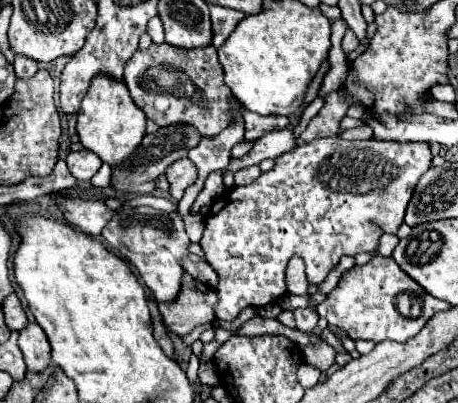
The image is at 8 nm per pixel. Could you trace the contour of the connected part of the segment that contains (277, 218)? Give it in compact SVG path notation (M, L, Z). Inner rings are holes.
M328 136L328 138L318 138L318 140L312 140L308 144L298 144L296 148L292 148L290 152L282 154L278 160L276 160L276 166L270 170L270 172L262 172L260 178L250 184L250 186L234 186L232 190L224 192L210 208L210 214L206 214L206 230L200 238L200 246L202 246L202 252L204 252L204 260L216 270L218 274L218 284L216 284L216 296L218 296L218 302L214 306L214 312L216 312L216 318L218 320L234 320L244 308L252 306L252 308L262 308L266 304L272 304L276 302L280 296L286 294L286 264L290 260L290 256L298 254L304 264L306 264L306 276L308 276L308 282L318 286L324 282L324 278L328 276L328 272L338 264L338 260L342 256L356 256L360 252L372 252L376 246L378 246L378 240L382 234L396 234L398 232L398 226L404 222L404 212L406 212L406 206L410 202L410 196L412 196L412 190L418 182L418 178L430 168L432 164L432 152L430 148L424 144L424 142L410 142L410 144L398 144L398 142L382 142L382 140L356 140L356 142L348 142L348 140L342 140L340 136Z

